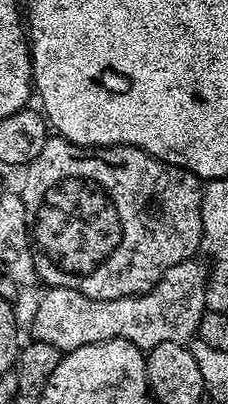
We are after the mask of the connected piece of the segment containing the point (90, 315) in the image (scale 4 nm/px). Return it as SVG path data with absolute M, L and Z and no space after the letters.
M187 260L166 270L165 278L144 294L137 294L135 298L121 298L120 300L92 300L72 288L49 287L46 295L38 302L34 310L34 319L30 322L33 341L52 344L57 350L69 352L76 348L84 348L88 344L107 342L113 338L128 340L139 350L145 352L156 348L156 344L169 342L189 343L197 335L198 325L202 315L207 313L206 287L208 285L208 270L201 266L198 260Z

